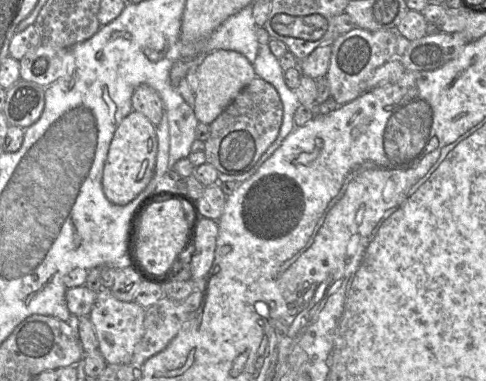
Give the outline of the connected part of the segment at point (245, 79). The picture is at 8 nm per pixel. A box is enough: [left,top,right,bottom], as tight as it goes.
[193,50,257,125]

